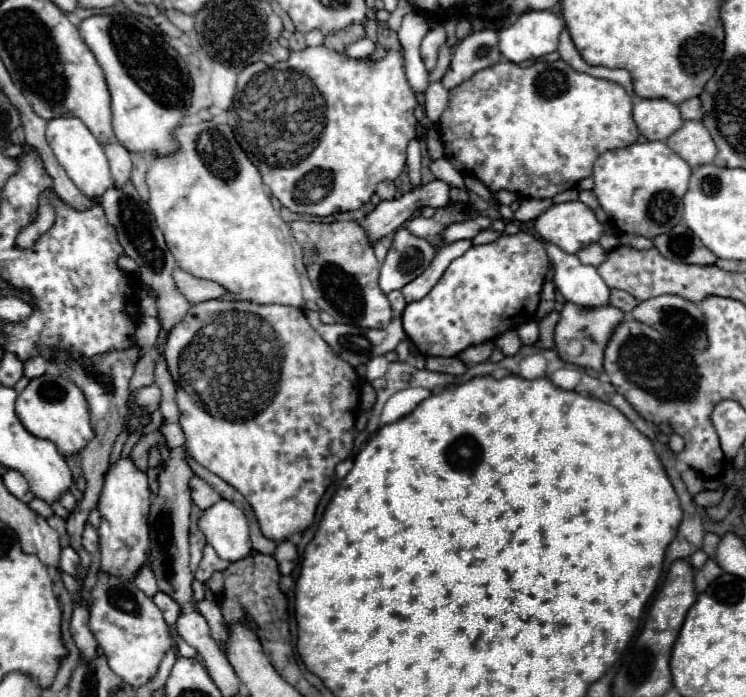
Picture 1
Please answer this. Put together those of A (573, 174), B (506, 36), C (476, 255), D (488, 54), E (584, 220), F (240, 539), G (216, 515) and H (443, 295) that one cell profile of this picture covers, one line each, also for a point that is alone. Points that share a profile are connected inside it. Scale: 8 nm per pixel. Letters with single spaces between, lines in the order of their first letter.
A
B
C H
D
E
F G

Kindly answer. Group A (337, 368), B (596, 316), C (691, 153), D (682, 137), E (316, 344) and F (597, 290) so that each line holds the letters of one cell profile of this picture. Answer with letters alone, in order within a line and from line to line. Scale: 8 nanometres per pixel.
A E
B
C D
F

